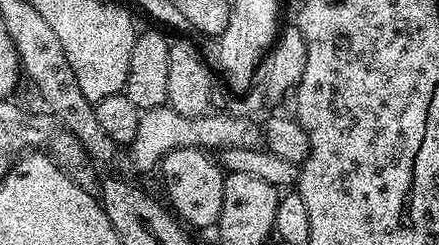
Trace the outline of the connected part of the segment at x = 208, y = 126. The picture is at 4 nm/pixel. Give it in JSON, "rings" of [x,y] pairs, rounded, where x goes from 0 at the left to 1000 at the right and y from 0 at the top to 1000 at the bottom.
{"rings":[[[383,429],[330,445],[317,482],[314,543],[292,604],[298,661],[314,698],[337,702],[344,690],[349,698],[374,637],[396,608],[574,604],[595,584],[595,518],[590,531],[569,486],[487,461],[474,457],[451,482],[424,482]]]}

